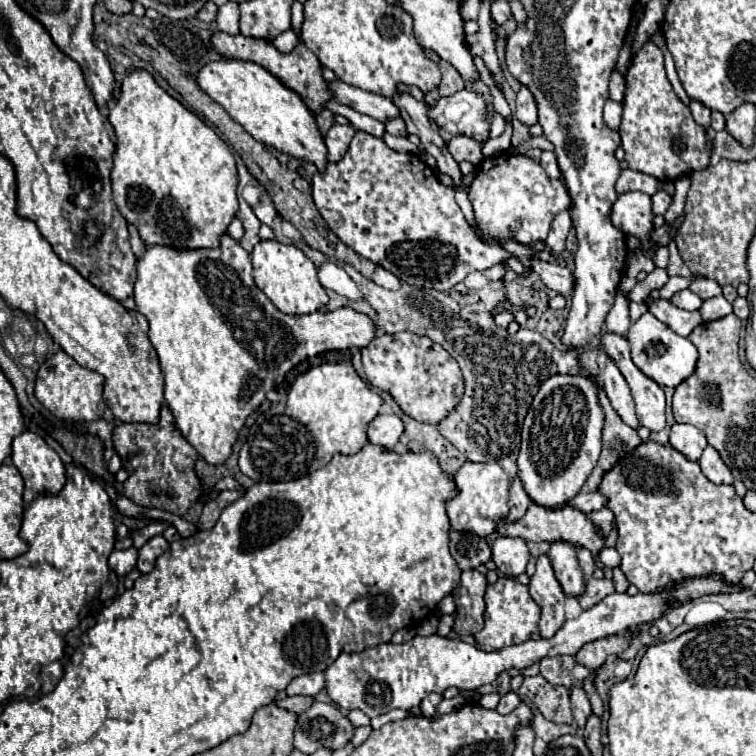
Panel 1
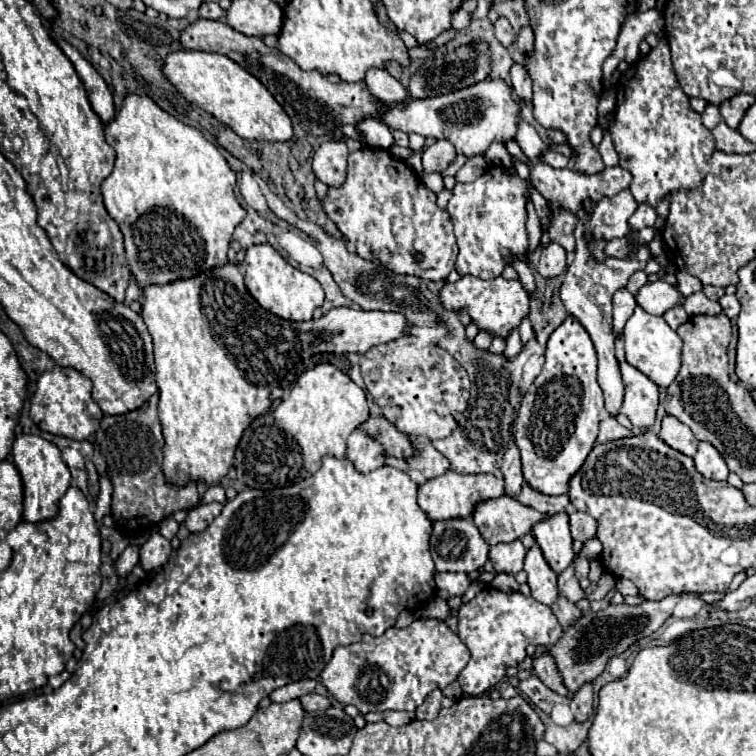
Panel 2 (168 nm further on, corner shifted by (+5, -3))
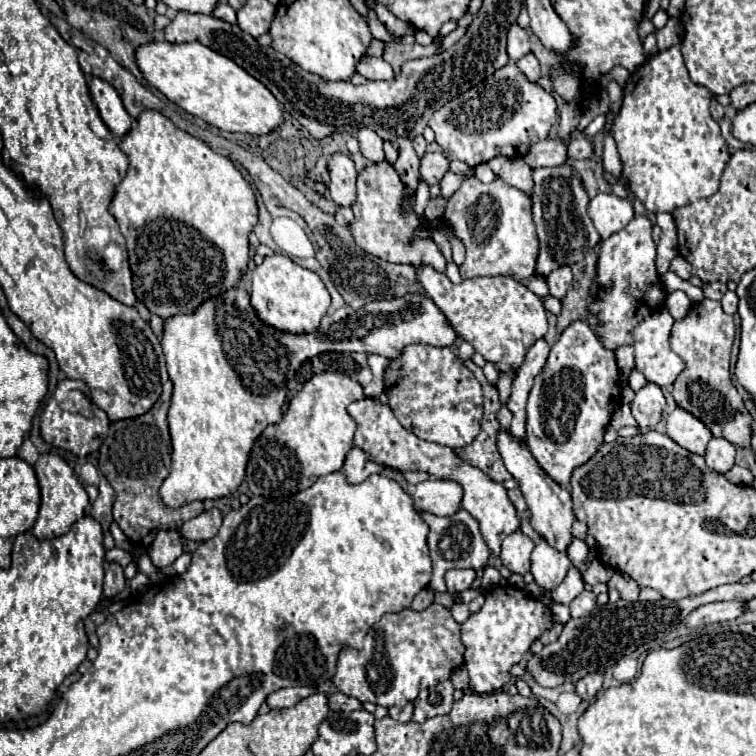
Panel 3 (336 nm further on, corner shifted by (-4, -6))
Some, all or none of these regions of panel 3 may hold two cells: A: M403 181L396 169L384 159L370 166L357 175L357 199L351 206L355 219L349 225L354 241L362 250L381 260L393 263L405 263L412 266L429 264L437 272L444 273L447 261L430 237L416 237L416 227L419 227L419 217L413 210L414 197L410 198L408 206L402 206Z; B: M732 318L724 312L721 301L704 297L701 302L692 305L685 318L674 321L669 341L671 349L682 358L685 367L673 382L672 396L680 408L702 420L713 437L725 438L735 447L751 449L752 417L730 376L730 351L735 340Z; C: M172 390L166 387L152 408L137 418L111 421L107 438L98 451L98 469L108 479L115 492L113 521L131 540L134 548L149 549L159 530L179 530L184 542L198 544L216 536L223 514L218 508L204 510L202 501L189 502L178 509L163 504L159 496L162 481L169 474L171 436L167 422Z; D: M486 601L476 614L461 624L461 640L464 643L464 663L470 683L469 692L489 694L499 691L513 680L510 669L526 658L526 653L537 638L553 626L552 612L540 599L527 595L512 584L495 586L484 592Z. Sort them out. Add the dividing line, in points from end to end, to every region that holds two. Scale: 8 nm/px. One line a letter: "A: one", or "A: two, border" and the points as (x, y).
A: one
B: one
C: two, border (205, 511), (188, 519), (179, 529)
D: one

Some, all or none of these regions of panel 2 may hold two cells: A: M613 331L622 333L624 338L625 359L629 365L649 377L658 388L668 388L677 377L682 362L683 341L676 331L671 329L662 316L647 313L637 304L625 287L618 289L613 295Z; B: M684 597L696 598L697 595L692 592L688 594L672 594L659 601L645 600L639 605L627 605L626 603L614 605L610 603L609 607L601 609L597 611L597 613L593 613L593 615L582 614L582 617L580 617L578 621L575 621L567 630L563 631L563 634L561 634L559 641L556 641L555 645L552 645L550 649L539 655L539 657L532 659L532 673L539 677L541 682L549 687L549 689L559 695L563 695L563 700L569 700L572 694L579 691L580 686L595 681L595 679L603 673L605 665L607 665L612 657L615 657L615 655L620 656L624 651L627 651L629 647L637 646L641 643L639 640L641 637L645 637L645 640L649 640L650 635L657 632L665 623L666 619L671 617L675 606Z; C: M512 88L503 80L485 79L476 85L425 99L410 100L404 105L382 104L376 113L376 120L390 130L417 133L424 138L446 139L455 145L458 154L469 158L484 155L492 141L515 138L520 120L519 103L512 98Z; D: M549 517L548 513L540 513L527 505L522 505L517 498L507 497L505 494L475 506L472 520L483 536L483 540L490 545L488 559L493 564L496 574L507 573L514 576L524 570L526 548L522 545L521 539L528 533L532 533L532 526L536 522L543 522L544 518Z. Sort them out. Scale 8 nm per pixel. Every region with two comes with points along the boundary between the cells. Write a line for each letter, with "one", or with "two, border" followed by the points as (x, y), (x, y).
A: two, border (638, 304), (625, 321), (622, 332)
B: two, border (549, 649), (562, 677), (563, 684), (571, 694)
C: one
D: two, border (520, 540), (499, 542), (490, 546)

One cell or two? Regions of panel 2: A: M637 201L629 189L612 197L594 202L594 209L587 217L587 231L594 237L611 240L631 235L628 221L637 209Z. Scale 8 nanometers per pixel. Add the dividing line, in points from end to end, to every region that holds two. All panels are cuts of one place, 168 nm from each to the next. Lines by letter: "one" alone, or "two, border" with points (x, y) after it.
A: one

